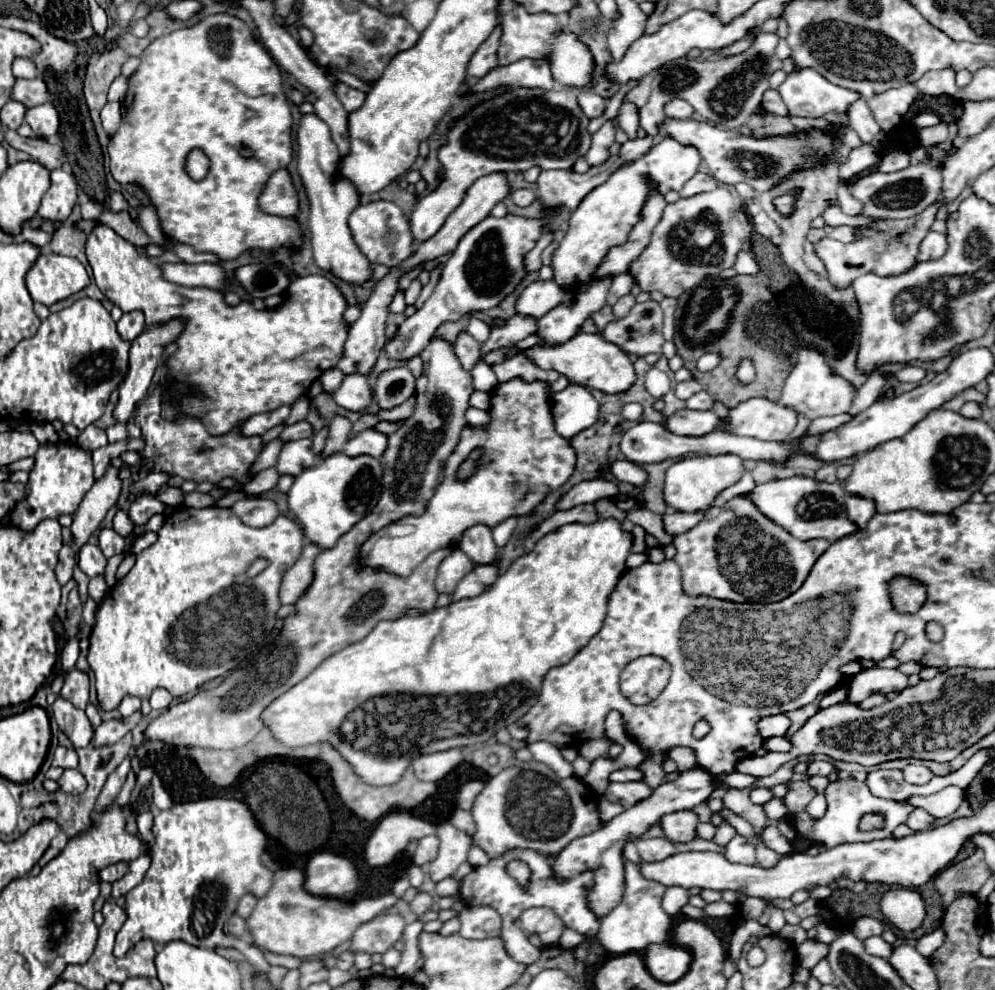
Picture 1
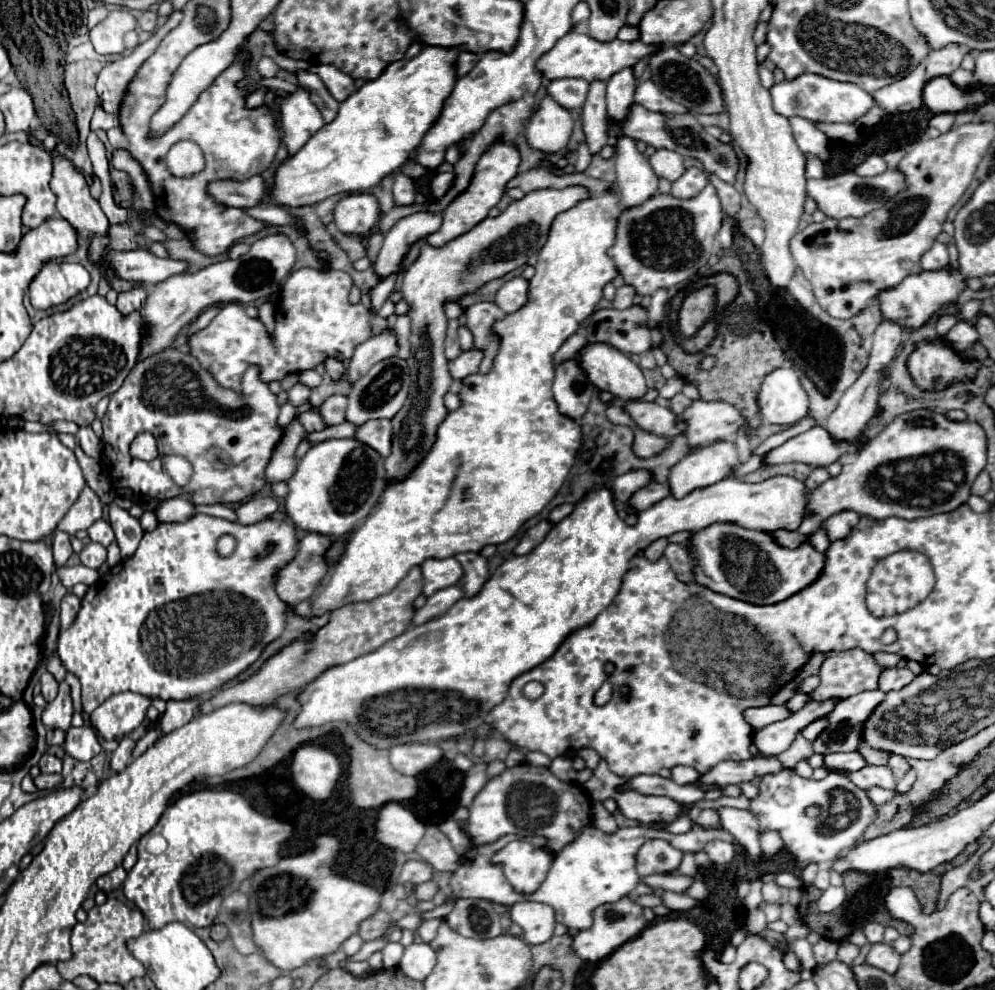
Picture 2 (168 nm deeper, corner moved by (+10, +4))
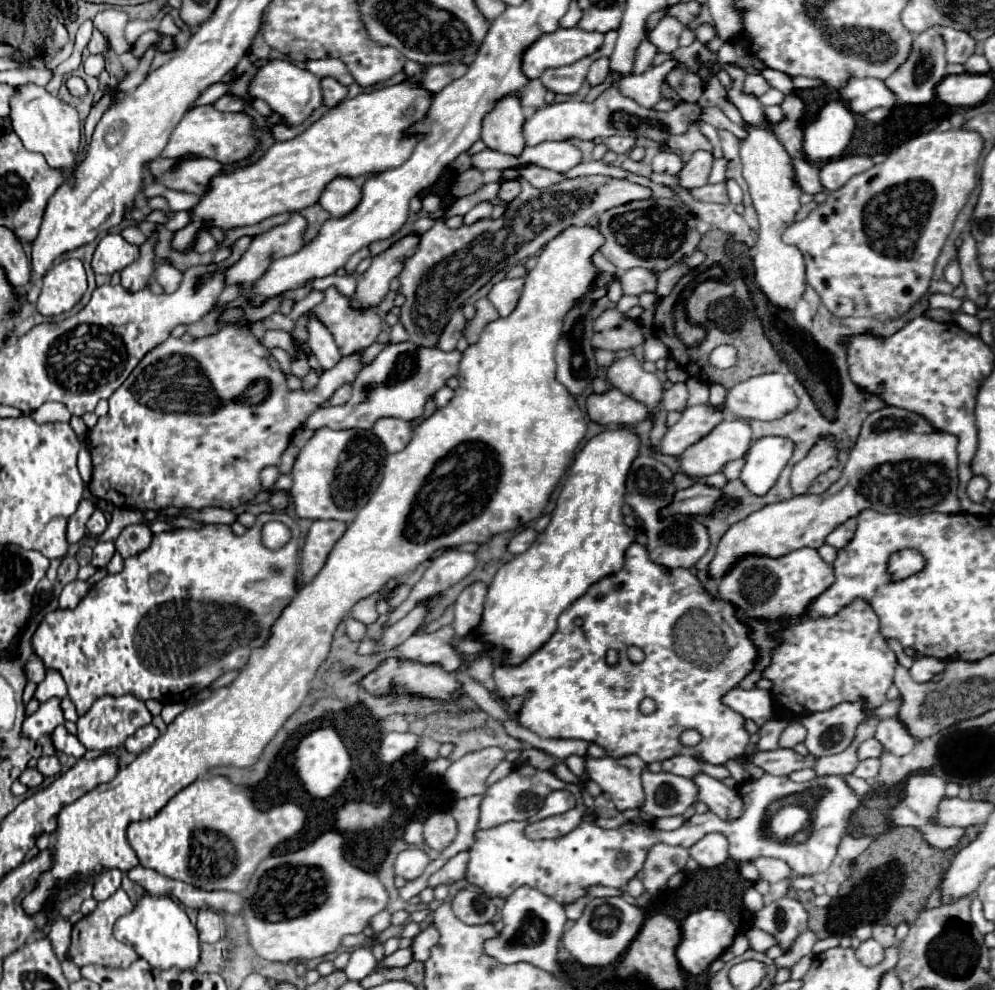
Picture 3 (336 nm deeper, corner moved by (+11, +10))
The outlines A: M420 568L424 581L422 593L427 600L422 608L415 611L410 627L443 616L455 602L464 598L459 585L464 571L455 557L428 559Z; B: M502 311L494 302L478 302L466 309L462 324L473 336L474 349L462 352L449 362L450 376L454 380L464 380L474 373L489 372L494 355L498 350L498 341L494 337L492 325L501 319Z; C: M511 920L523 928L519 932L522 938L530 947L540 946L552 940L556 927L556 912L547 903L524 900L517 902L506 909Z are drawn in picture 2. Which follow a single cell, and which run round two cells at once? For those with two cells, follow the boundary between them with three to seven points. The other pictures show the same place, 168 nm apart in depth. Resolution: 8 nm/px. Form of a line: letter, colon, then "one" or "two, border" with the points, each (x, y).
A: two, border (458, 584), (437, 589), (427, 597)
B: two, border (474, 349), (476, 348), (481, 352), (477, 368), (478, 372)
C: one

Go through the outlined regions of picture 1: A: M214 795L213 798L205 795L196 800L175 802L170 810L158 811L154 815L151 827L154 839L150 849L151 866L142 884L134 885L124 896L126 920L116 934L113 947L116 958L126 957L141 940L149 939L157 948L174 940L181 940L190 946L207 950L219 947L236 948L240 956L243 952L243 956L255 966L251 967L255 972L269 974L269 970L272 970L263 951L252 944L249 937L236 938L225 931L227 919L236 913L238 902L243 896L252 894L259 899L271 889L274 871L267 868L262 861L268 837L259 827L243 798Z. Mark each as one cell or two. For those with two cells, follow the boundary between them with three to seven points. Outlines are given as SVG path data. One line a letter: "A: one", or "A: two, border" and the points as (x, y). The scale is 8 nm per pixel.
A: one

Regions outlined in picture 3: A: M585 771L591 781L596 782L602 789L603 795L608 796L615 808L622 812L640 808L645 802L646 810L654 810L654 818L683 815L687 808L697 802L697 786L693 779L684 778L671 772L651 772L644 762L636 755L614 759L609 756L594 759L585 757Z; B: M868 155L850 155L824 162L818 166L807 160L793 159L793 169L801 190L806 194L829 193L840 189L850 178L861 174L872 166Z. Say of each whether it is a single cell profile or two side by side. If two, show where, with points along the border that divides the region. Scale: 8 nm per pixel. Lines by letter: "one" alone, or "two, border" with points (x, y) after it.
A: two, border (645, 767), (640, 773), (640, 782), (644, 794)
B: two, border (820, 166), (818, 169), (820, 182), (829, 190)

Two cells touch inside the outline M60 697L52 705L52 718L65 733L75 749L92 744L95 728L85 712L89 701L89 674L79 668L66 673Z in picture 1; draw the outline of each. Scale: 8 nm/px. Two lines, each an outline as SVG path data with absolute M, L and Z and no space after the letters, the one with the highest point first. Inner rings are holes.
M74 667L69 673L66 673L66 676L60 697L66 698L66 700L72 702L77 708L86 708L90 694L89 674Z
M62 697L57 698L51 708L52 718L59 725L60 731L71 740L75 749L92 744L95 728L87 718L85 709L75 707L72 702Z

